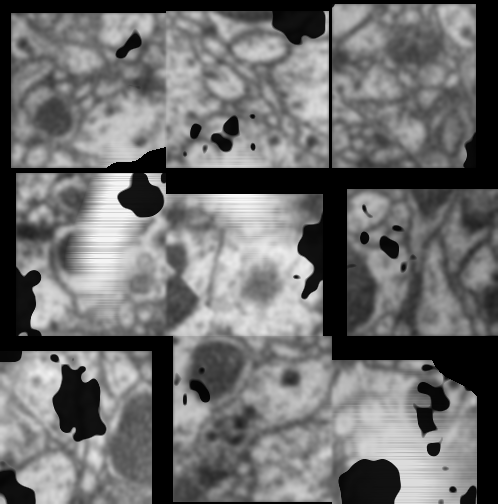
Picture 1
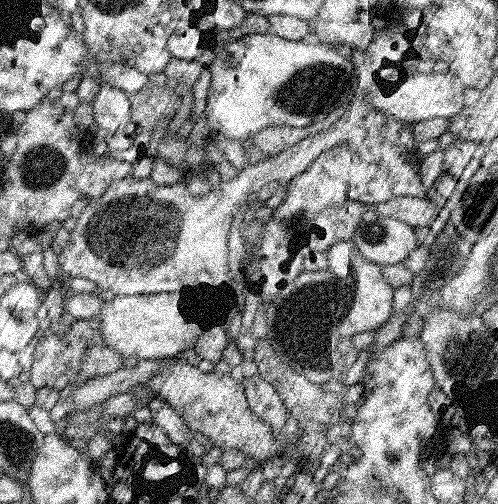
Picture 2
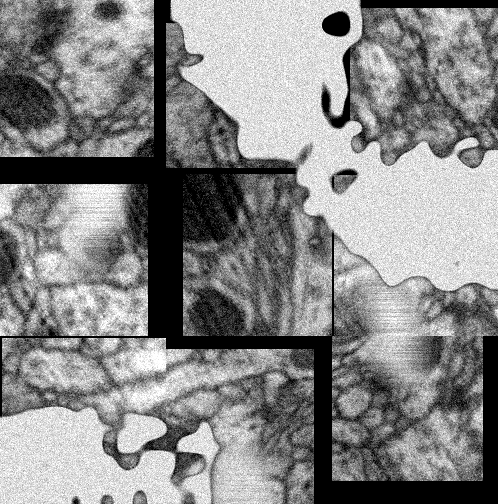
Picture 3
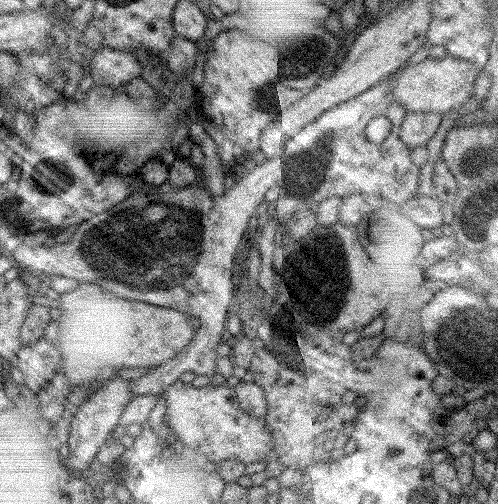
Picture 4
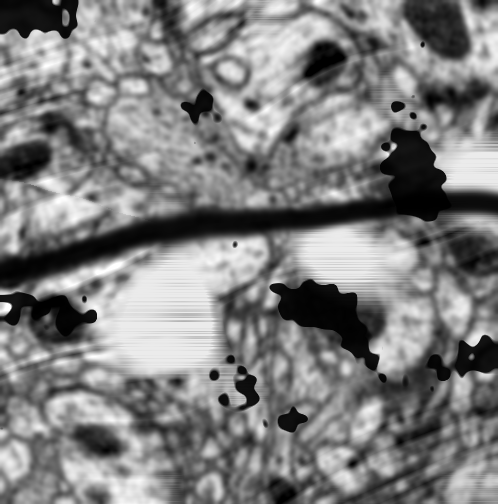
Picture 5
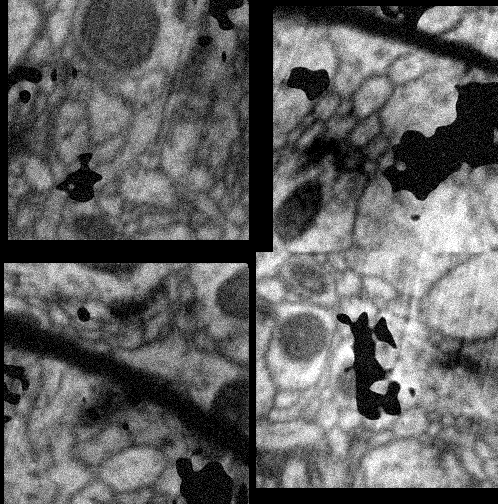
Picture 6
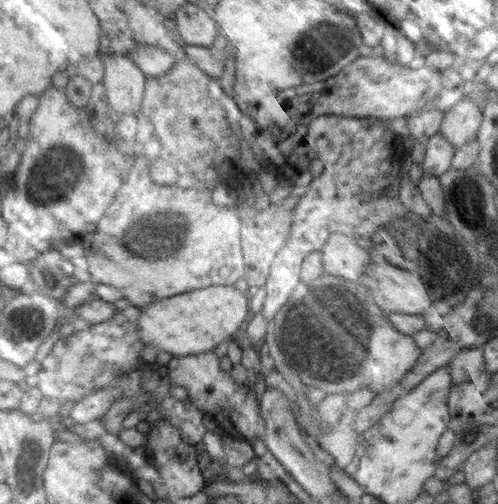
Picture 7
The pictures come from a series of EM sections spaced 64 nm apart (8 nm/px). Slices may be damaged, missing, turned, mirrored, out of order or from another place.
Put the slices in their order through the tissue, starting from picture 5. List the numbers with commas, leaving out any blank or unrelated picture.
5, 6, 1, 7, 2, 3, 4

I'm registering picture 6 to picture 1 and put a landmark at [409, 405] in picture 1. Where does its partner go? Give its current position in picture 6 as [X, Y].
[217, 396]

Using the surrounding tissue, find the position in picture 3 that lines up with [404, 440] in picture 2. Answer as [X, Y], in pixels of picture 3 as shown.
[93, 30]

